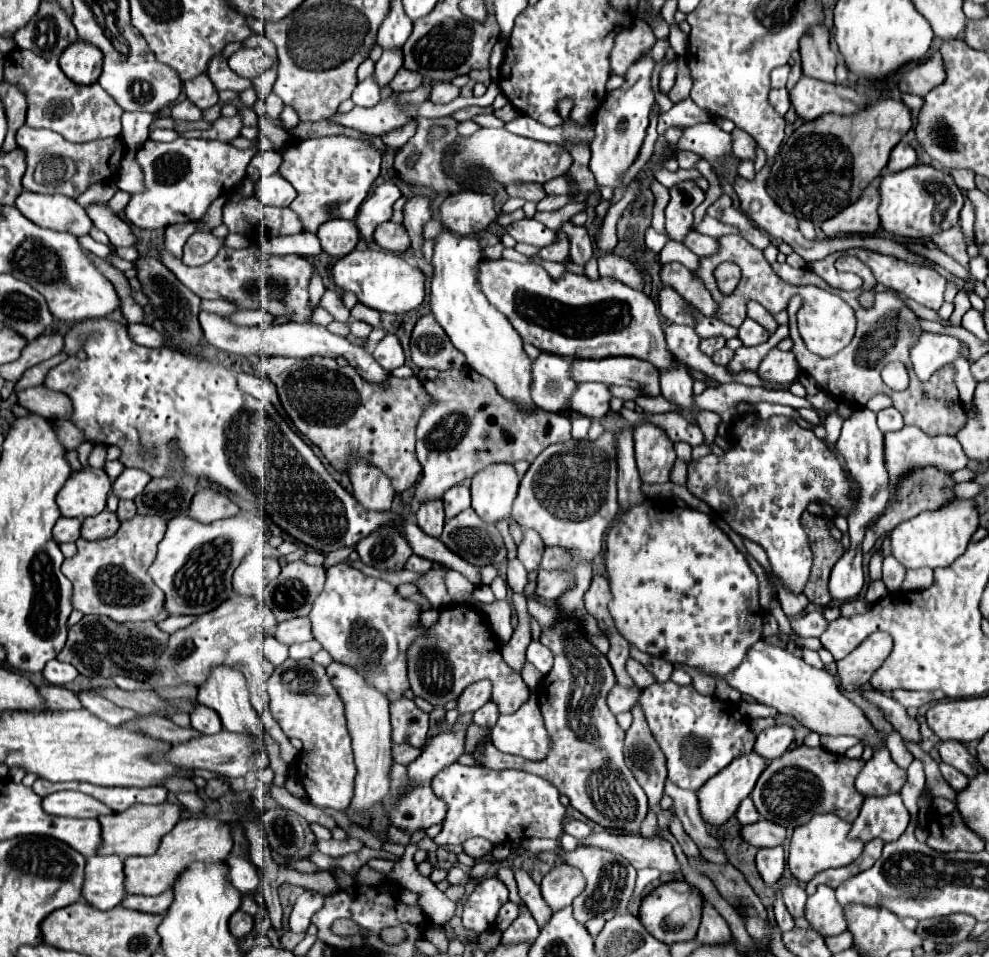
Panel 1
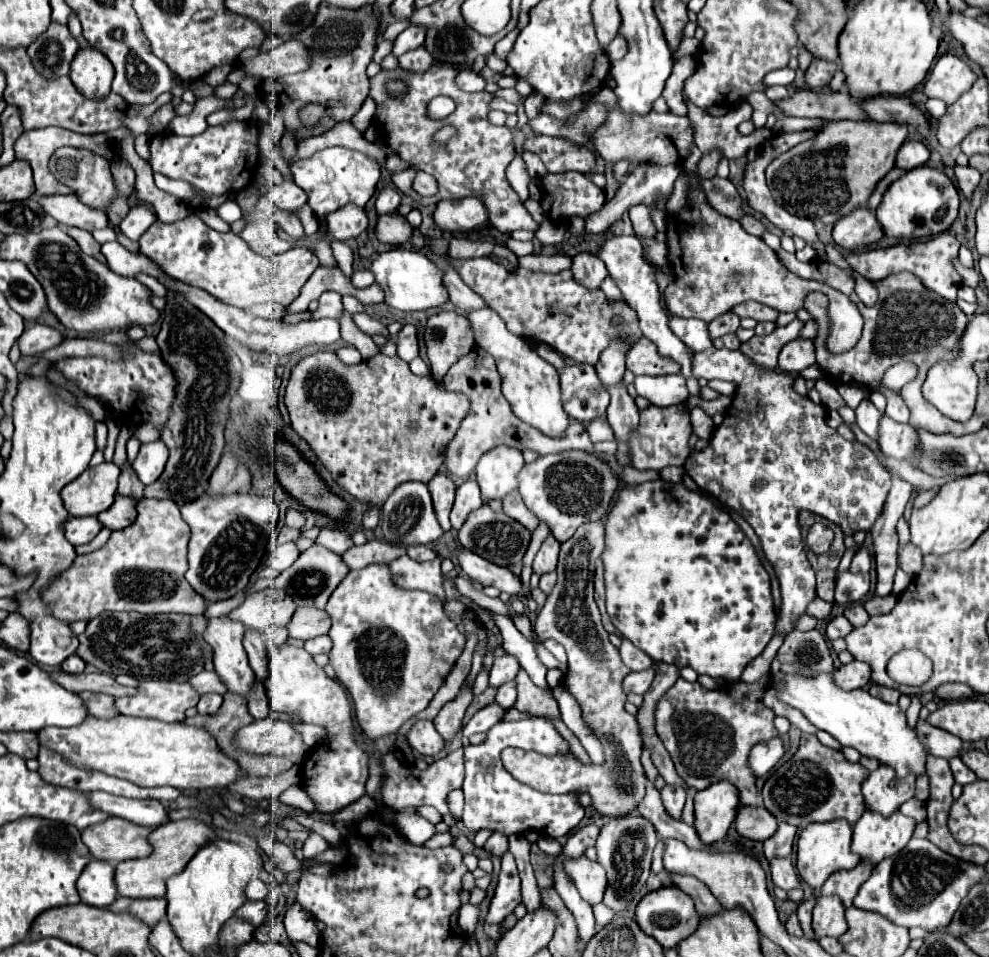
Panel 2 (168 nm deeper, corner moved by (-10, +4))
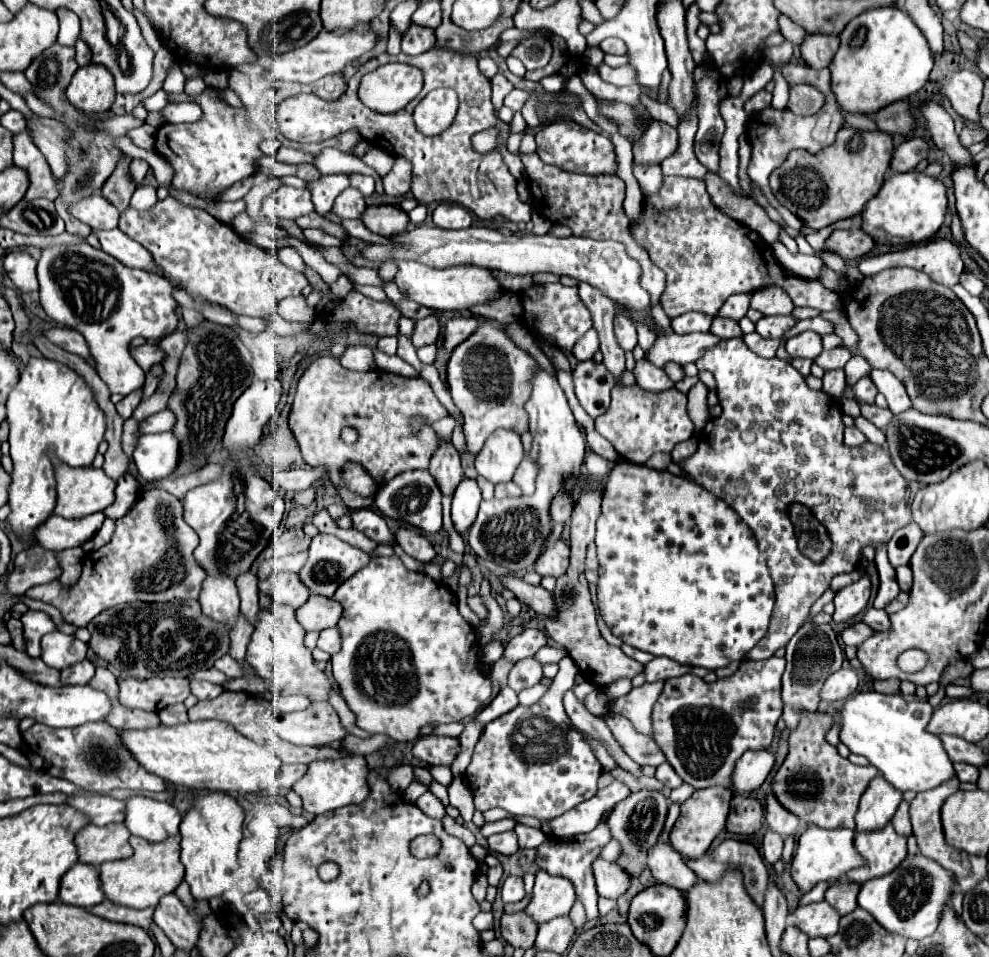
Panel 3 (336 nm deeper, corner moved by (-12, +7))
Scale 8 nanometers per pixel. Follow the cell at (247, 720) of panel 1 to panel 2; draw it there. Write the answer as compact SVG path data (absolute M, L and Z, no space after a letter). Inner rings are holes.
M227 615L207 617L203 639L213 647L215 673L225 681L231 693L239 695L247 695L255 679L243 649L243 635L243 623L227 619Z

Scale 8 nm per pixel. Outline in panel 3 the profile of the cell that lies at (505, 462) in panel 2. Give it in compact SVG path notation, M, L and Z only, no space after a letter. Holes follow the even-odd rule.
M499 428L497 432L493 432L493 436L489 436L485 448L475 456L475 468L479 476L487 478L493 484L501 484L513 478L513 472L523 456L525 452L521 438L515 432Z

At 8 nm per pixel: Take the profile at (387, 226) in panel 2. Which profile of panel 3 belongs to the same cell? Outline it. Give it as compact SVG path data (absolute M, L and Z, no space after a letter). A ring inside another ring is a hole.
M381 204L365 210L363 224L379 236L397 236L409 228L409 216L399 206Z

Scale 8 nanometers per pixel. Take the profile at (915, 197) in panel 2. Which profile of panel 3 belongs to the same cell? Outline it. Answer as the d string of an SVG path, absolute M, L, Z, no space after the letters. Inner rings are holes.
M915 170L907 174L893 174L885 180L881 192L865 206L861 228L879 244L891 244L891 240L899 240L903 244L923 242L941 228L947 206L947 188L939 178Z

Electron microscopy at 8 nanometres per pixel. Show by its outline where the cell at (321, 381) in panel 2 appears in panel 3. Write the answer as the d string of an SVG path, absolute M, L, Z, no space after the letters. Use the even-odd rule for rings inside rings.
M321 356L321 358L313 360L309 364L309 368L303 372L303 376L297 382L295 400L293 400L291 412L289 412L289 426L291 426L293 436L299 442L303 460L313 468L315 466L325 466L329 482L335 486L343 504L351 510L359 510L359 508L371 508L373 500L375 500L375 494L361 496L361 494L351 492L343 484L343 468L347 464L363 466L365 472L373 478L373 482L377 486L393 480L397 474L401 474L405 470L425 470L425 468L429 468L431 456L443 444L443 440L437 436L437 432L429 424L445 418L447 414L449 414L447 408L437 400L429 382L419 378L419 376L417 378L405 378L405 376L399 376L399 374L383 372L379 368L373 368L369 372L351 372L351 370L343 368L339 364L339 360L335 360L331 356ZM411 416L423 416L427 420L427 424L421 428L419 434L411 434L411 430L409 430ZM345 426L353 426L357 430L359 438L357 438L355 444L345 444L341 440L341 430Z

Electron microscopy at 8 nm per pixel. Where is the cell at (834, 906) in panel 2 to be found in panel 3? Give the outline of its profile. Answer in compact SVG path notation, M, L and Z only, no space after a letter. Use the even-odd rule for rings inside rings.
M823 900L823 902L817 902L817 904L799 906L793 912L793 918L791 920L809 938L817 938L817 936L827 938L827 936L837 934L841 914L827 900Z

